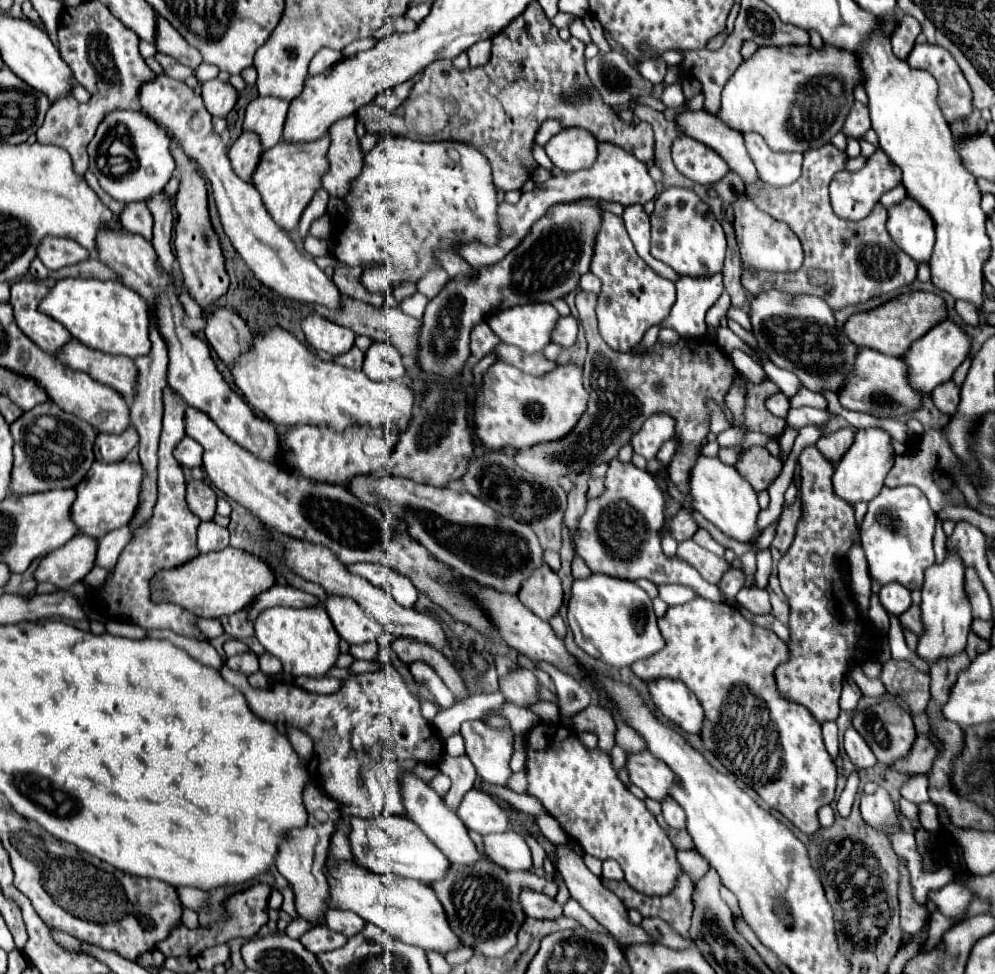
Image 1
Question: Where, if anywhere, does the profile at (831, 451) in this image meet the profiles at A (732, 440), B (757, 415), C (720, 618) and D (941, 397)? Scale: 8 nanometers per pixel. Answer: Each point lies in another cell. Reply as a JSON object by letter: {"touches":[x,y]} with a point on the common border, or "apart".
{"A":"apart","B":"apart","C":"apart","D":"apart"}

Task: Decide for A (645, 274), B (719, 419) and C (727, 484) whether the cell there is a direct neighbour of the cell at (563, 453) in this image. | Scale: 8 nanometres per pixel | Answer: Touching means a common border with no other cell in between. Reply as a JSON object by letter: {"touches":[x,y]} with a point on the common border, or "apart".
{"A":{"touches":[601,335]},"B":{"touches":[721,410]},"C":{"touches":[690,470]}}

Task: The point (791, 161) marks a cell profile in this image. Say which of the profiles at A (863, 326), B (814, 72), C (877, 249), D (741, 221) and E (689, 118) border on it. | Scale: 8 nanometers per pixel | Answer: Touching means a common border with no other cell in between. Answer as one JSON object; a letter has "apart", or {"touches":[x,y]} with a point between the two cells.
{"A":"apart","B":{"touches":[769,146]},"C":{"touches":[786,184]},"D":"apart","E":{"touches":[749,157]}}

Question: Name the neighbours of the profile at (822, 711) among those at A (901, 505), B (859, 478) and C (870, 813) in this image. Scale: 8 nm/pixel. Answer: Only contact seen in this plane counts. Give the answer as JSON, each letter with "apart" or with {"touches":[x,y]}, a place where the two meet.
{"A":{"touches":[860,533]},"B":{"touches":[834,490]},"C":"apart"}

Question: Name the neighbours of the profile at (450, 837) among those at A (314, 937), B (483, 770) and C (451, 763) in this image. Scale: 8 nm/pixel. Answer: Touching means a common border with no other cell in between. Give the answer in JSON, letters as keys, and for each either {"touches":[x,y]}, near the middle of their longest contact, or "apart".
{"A":"apart","B":"apart","C":{"touches":[447,806]}}

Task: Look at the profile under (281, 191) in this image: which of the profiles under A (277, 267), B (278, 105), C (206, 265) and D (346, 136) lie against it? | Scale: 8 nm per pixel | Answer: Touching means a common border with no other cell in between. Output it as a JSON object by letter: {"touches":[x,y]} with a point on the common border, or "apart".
{"A":{"touches":[267,209]},"B":{"touches":[272,146]},"C":"apart","D":{"touches":[328,160]}}

